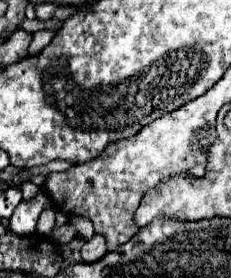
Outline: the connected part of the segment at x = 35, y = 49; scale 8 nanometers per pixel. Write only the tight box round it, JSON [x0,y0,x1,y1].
[28,29,56,55]

